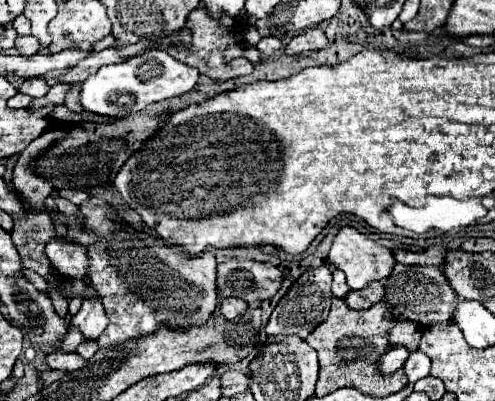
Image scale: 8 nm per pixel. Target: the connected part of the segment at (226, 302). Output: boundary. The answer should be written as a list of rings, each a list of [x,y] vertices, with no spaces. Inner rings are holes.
[[[223,298],[221,300],[221,306],[219,306],[219,312],[227,318],[227,320],[233,320],[237,318],[241,312],[245,312],[247,304],[239,298]]]

